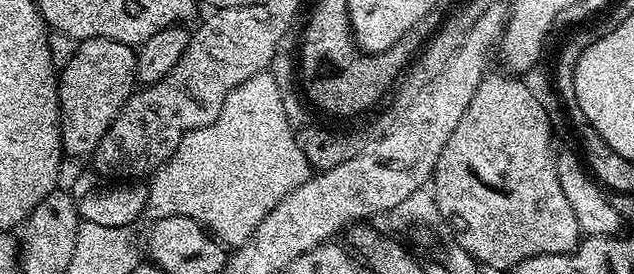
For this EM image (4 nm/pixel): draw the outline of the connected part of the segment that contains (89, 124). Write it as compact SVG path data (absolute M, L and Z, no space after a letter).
M92 37L78 44L71 63L60 70L57 83L57 101L61 105L61 147L68 156L78 159L88 158L99 147L99 139L107 135L111 123L135 92L137 80L137 55L132 45L124 45L115 39Z

